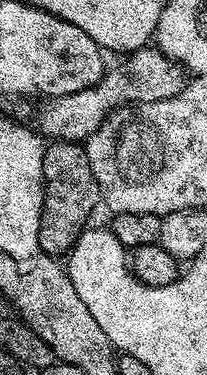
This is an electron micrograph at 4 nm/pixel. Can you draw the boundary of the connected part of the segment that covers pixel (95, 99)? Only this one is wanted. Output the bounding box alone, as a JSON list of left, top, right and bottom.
[37,46,186,142]

